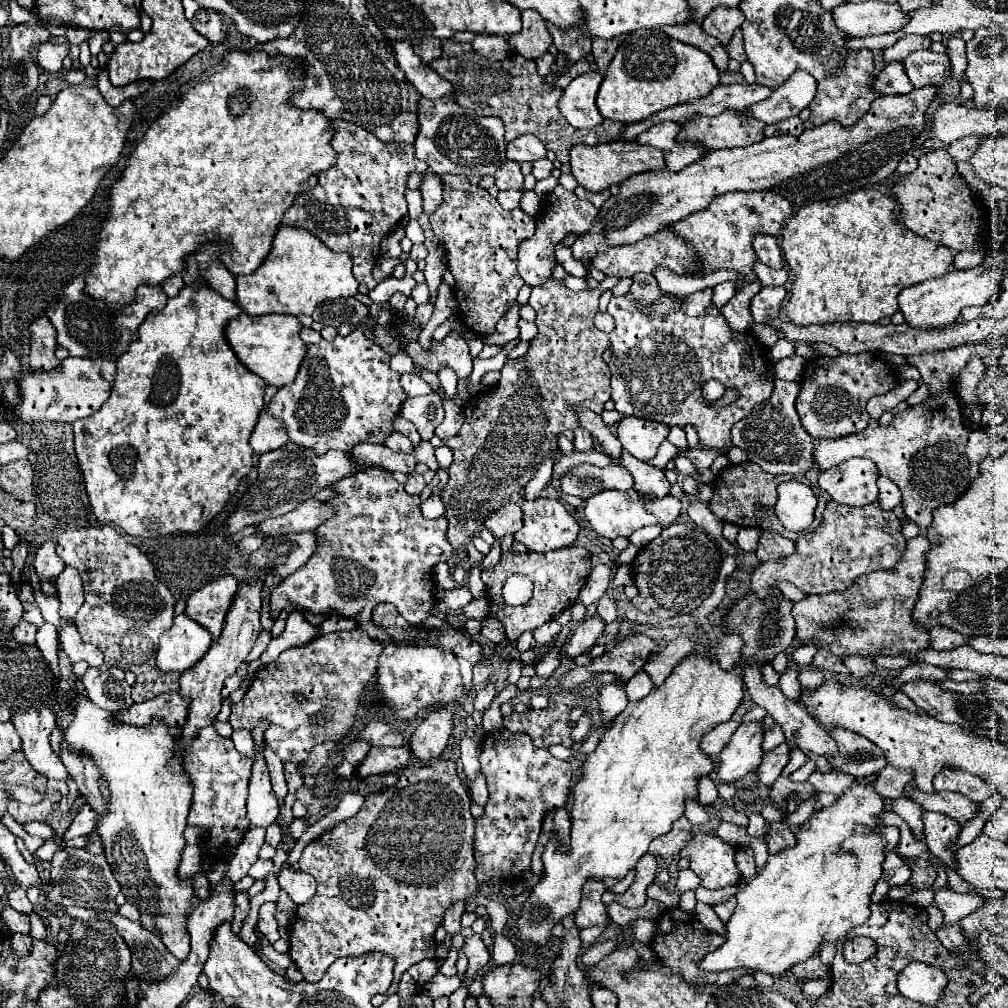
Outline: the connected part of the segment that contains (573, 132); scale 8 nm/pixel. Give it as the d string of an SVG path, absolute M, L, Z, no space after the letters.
M469 52L469 54L461 54L461 56L443 56L435 62L431 62L431 68L441 74L441 78L449 80L455 88L455 102L463 108L471 108L475 110L477 114L481 116L497 116L503 120L505 124L505 140L511 142L515 140L517 136L521 134L533 134L537 136L547 150L553 150L557 160L561 164L569 162L569 150L571 146L575 144L585 144L585 146L597 146L597 144L603 144L603 142L613 142L613 140L619 140L621 138L621 128L625 130L625 126L621 126L621 122L609 122L609 120L603 120L603 124L591 128L591 130L577 130L573 126L569 126L569 122L565 122L565 118L561 116L559 108L557 108L557 100L561 98L563 90L555 88L553 84L547 84L539 74L537 74L537 66L533 60L525 60L521 58L519 54L509 54L505 60L501 62L489 62L485 58L481 58L479 54L475 52Z

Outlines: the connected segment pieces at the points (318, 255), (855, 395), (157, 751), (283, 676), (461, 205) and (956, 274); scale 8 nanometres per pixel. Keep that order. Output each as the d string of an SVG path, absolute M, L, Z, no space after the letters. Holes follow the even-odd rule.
M279 226L271 252L261 268L249 276L237 276L239 304L249 316L311 314L323 300L353 296L357 286L359 282L353 278L349 254L335 254L311 232L285 226Z
M873 352L839 354L833 358L817 356L811 358L805 366L795 408L803 428L811 438L843 438L867 428L867 400L877 394L887 394L891 388L895 388L897 382L897 372Z
M79 688L65 690L63 698L75 716L65 732L67 744L77 754L89 756L97 764L101 778L109 784L109 814L97 820L97 834L101 834L103 854L127 902L137 906L137 910L141 912L141 924L153 934L157 934L167 946L167 950L181 960L189 954L185 914L189 912L193 900L191 878L179 880L177 876L177 866L185 846L183 830L187 826L187 814L193 800L193 786L189 786L189 776L183 770L183 752L177 746L177 738L181 738L181 728L169 726L157 718L149 726L129 726L125 722L115 722L115 712L93 704L87 694L79 692Z
M359 628L325 634L307 646L285 650L275 664L255 674L243 702L233 706L229 722L235 730L253 730L259 718L267 718L271 722L265 730L269 748L283 762L299 764L309 756L313 746L345 738L359 712L361 692L377 670L381 650L383 646ZM293 692L303 692L307 702L297 702Z
M443 176L443 202L429 216L431 228L447 252L447 266L455 276L455 296L463 324L487 336L513 306L523 286L517 274L517 248L535 232L535 220L523 210L505 212L487 190L469 184L465 176Z
M981 264L975 268L967 268L967 270L951 270L937 280L925 280L925 282L919 282L919 284L913 284L913 286L901 290L899 308L909 326L945 328L957 320L959 312L965 306L981 306L981 304L987 304L993 298L997 298L1001 278L1003 278L1003 268L999 268L999 266L985 268Z

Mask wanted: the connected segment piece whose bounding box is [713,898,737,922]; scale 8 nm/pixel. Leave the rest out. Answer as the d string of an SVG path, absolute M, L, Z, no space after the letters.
M731 898L731 900L725 900L725 902L721 902L721 904L717 904L717 906L713 906L713 910L717 912L717 916L723 920L723 922L727 922L729 918L731 918L731 914L733 914L733 910L735 910L735 898Z

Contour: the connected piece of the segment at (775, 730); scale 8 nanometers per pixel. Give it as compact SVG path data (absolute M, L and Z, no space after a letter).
M775 722L775 724L771 726L771 730L767 730L767 732L765 732L763 752L769 752L771 748L775 748L775 746L779 746L779 744L783 744L783 742L785 742L785 736L781 734L781 726Z

